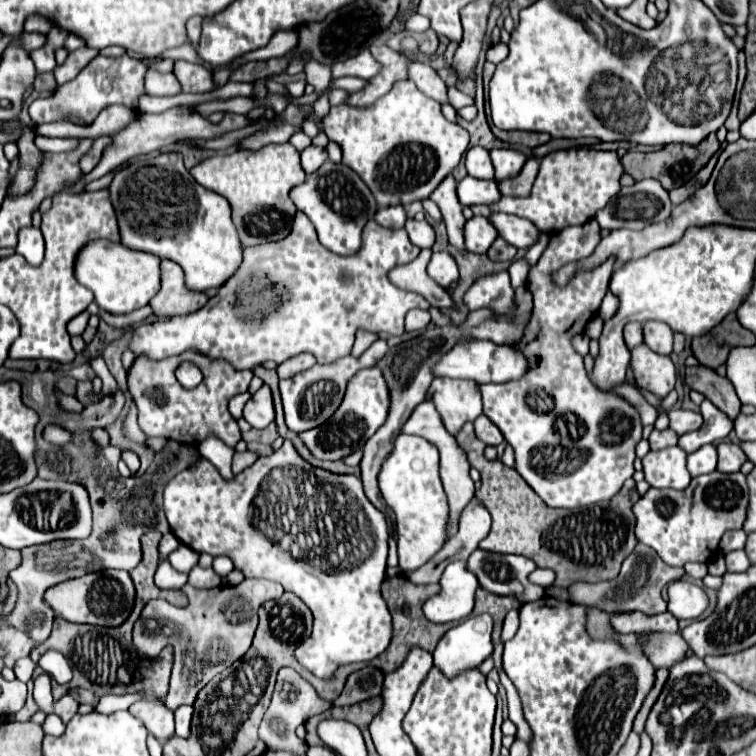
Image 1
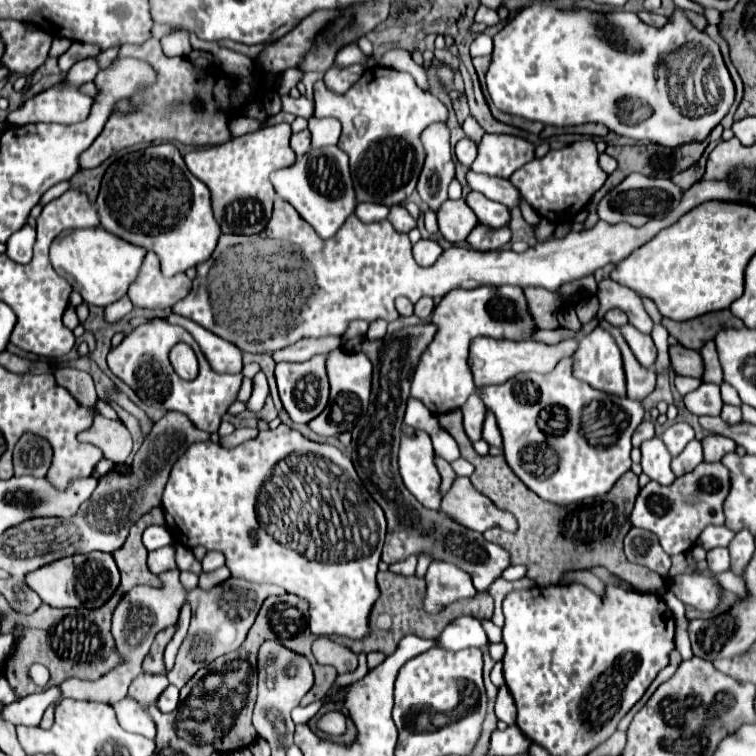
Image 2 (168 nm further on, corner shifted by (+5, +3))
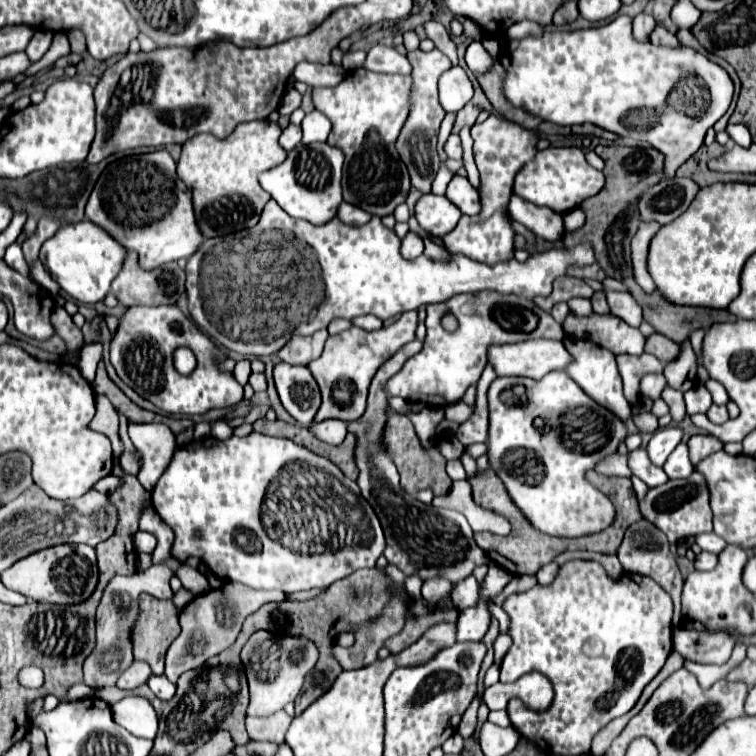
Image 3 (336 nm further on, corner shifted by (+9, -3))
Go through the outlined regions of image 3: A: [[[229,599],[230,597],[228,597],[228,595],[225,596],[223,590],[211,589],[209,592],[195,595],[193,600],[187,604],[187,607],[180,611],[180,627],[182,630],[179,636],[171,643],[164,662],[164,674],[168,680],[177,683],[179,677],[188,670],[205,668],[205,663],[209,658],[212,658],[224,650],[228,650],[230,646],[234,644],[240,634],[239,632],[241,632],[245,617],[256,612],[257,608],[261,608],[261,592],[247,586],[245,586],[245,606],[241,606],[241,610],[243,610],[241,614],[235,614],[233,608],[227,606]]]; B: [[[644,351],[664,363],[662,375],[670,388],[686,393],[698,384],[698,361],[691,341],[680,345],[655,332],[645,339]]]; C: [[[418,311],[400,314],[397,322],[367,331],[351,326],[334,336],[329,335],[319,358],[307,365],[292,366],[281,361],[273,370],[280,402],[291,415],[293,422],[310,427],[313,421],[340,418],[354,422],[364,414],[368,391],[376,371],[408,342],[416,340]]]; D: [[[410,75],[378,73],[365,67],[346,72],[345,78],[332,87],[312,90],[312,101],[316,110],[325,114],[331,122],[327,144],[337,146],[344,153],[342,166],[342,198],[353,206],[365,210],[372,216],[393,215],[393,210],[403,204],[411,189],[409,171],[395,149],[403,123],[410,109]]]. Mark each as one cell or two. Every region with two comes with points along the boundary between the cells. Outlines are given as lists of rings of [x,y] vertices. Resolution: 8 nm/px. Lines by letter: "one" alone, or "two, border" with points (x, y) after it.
A: one
B: two, border (680, 345), (677, 356), (673, 360), (664, 363)
C: two, border (307, 365), (306, 367), (316, 382), (321, 396), (321, 403), (313, 418), (314, 420)
D: one

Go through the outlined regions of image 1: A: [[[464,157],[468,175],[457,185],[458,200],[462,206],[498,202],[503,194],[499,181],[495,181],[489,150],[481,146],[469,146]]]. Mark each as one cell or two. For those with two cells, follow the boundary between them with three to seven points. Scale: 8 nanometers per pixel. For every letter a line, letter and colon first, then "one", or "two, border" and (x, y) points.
A: two, border (468, 175), (476, 178), (494, 179)

